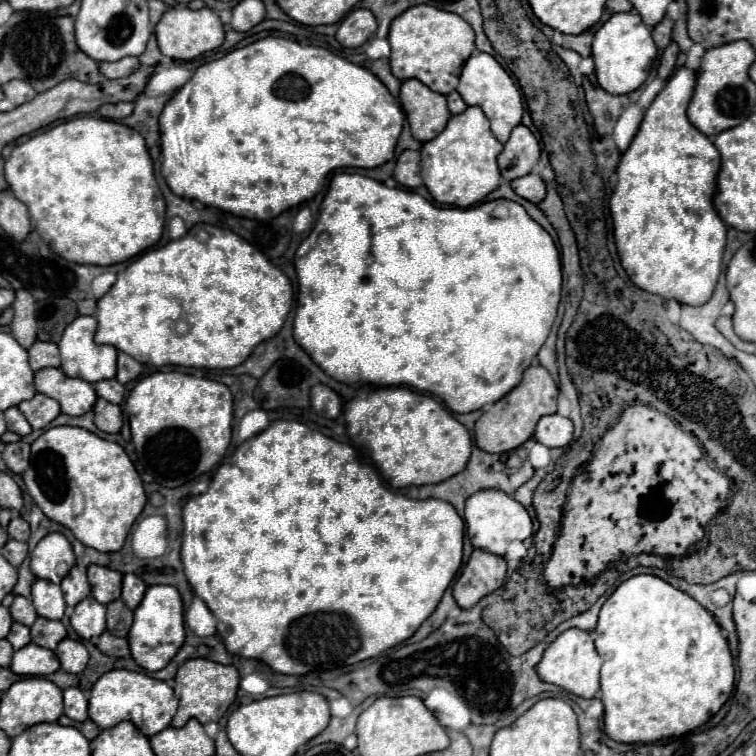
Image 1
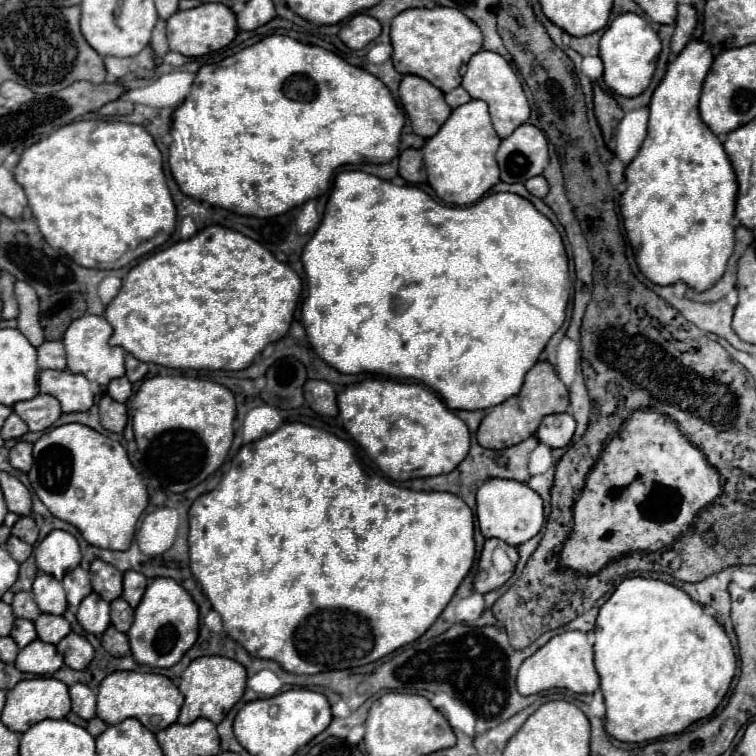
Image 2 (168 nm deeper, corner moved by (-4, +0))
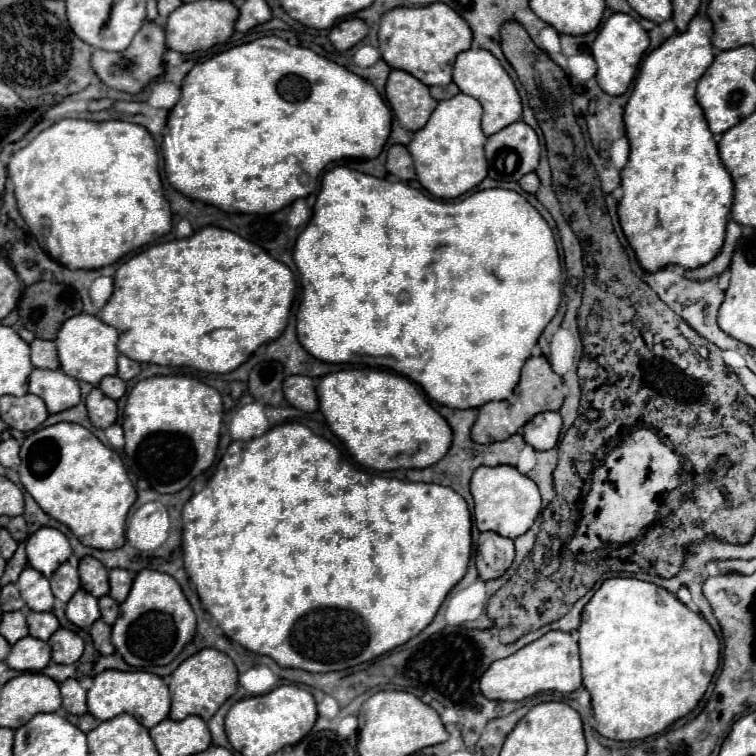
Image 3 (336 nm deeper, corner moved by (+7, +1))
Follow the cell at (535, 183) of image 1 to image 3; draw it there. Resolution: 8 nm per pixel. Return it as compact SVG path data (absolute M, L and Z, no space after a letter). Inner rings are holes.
M530 172L528 176L522 176L518 184L520 184L520 188L522 188L524 192L536 194L536 190L538 190L538 186L540 186L540 180L538 180L538 176L536 176L534 172Z

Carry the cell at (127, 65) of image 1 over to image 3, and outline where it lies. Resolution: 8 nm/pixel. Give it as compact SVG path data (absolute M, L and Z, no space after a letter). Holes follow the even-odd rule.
M146 22L144 28L134 36L132 44L124 52L106 52L106 50L94 50L92 54L92 68L100 76L100 80L116 90L136 94L140 92L152 78L160 76L164 72L162 54L166 52L164 44L164 28L158 22Z

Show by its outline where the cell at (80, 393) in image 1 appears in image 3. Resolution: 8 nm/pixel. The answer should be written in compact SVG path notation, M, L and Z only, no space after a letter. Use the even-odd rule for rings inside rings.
M34 368L28 382L28 392L44 400L50 414L74 408L80 402L78 380L72 380L62 370L40 370Z

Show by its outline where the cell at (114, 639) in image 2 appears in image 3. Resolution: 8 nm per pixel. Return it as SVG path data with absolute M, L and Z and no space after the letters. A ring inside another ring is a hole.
M96 620L94 624L92 624L92 628L90 628L90 636L92 636L92 640L94 640L94 646L96 646L96 650L100 652L100 654L104 654L104 656L110 656L110 654L114 654L114 646L112 646L112 642L110 642L110 626L108 624L104 624L104 620Z

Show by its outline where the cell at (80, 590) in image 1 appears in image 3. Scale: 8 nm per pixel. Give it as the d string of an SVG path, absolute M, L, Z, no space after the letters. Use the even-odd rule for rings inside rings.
M74 558L66 560L52 576L50 576L50 586L52 586L52 594L62 600L68 602L74 592L80 588L80 578L78 578L78 568Z

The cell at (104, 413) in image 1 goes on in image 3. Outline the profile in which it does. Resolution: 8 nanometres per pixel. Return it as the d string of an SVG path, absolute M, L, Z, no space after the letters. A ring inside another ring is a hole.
M94 388L88 398L86 398L86 408L88 408L88 414L90 414L90 422L96 426L96 428L108 428L116 422L116 416L118 416L118 406L112 398L104 396L100 392L100 388Z

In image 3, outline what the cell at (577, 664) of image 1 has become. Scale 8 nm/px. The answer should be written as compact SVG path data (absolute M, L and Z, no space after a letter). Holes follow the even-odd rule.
M552 630L536 642L520 648L516 654L496 660L480 678L480 690L492 700L524 700L542 690L574 692L582 686L578 642L568 632Z

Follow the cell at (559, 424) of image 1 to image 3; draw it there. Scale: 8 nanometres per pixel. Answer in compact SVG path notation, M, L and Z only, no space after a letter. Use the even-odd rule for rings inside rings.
M540 412L526 424L526 442L534 450L550 450L558 444L562 418L558 412Z

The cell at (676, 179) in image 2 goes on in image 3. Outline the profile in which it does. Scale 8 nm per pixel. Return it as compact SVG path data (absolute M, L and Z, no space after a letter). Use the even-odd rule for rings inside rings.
M694 16L686 32L682 32L680 36L674 34L662 46L652 50L642 62L632 96L624 110L626 136L630 140L630 158L620 172L624 196L618 202L618 216L624 236L628 238L640 266L646 272L658 272L670 264L694 270L714 260L724 246L724 230L726 222L730 220L734 186L718 156L714 134L708 130L702 108L694 98L698 78L714 60L710 38L710 20Z

